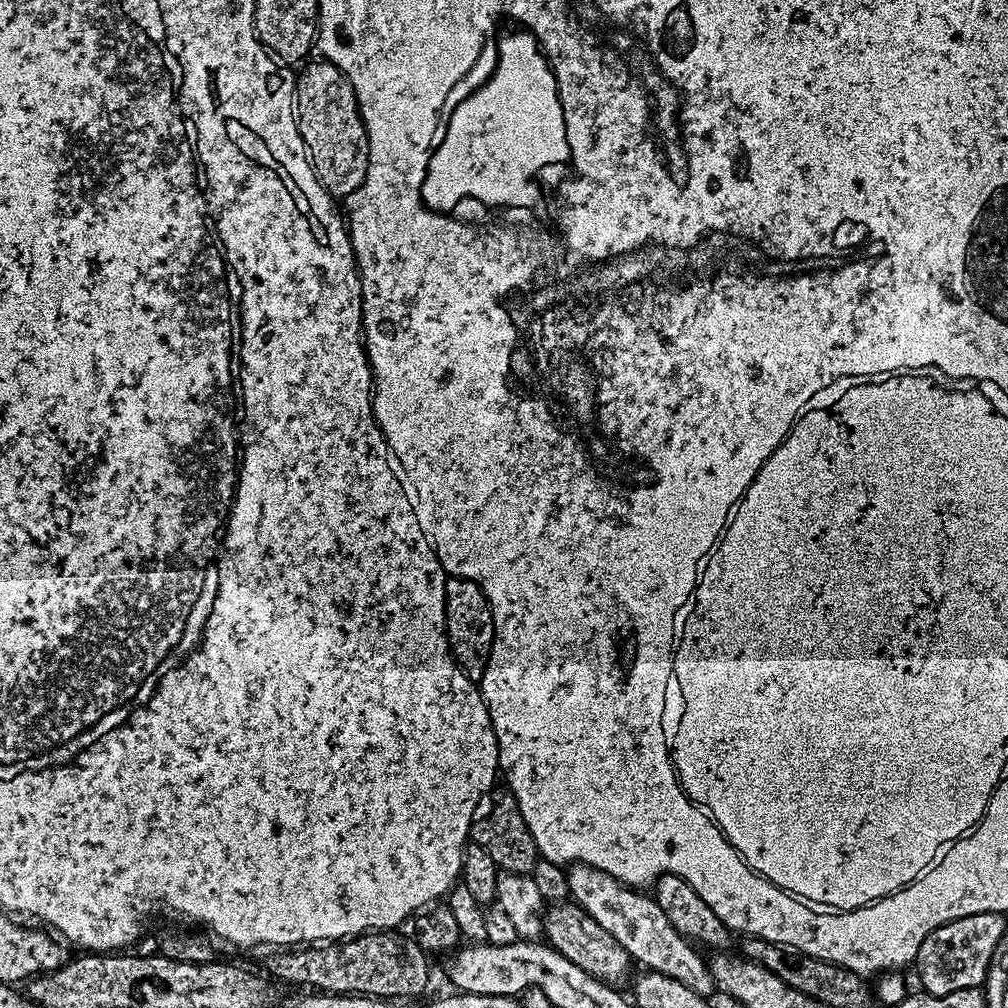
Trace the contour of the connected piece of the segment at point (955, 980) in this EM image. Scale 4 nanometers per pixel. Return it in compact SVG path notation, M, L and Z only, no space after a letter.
M998 912L982 914L966 914L966 918L958 918L938 926L918 946L918 954L914 961L916 976L920 979L919 987L930 994L951 994L954 990L970 990L979 988L988 978L988 968L992 965L992 958L996 949L1000 947L1000 941L1005 939L1005 917Z

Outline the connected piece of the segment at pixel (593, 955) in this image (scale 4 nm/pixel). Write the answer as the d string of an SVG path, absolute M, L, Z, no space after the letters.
M575 902L553 903L547 909L546 940L557 952L561 952L566 958L570 958L570 962L574 962L574 966L582 966L582 970L586 970L586 974L603 980L605 984L619 985L618 982L627 974L628 967L633 967L634 964L632 957L628 956L626 950L619 945L619 942L610 936L609 931L604 930L588 912L585 912Z

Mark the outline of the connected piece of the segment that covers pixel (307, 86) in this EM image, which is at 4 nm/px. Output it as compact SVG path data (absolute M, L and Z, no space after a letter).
M328 60L307 61L297 73L297 124L312 168L334 198L347 198L365 180L369 168L369 138L362 122L357 96L348 77Z

